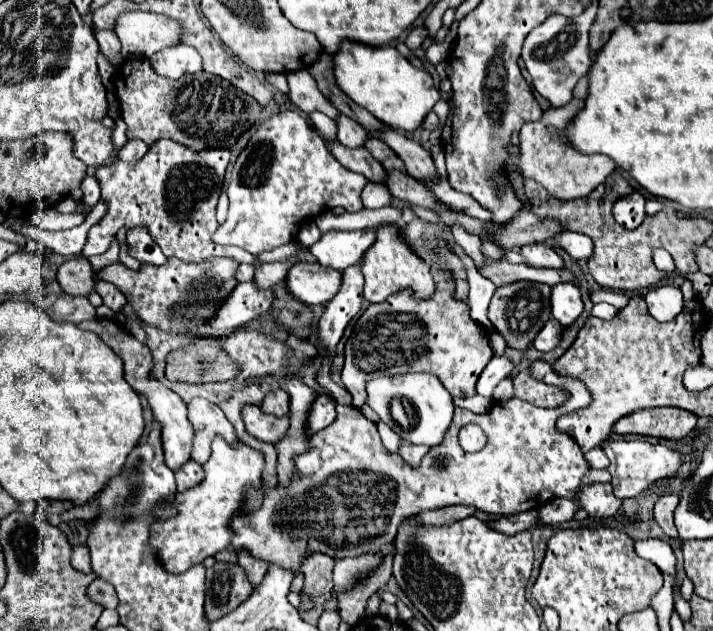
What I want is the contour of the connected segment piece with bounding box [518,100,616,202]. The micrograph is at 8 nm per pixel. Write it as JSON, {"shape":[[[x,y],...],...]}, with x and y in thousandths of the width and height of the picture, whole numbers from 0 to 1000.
{"shape":[[[802,158],[799,165],[788,168],[788,171],[771,171],[760,181],[757,190],[752,193],[738,193],[729,206],[729,228],[727,228],[727,279],[732,285],[752,285],[757,295],[763,295],[769,301],[771,311],[797,320],[797,317],[808,317],[808,314],[819,314],[825,311],[839,292],[844,292],[864,266],[864,260],[844,244],[836,247],[816,247],[808,244],[808,238],[794,235],[785,219],[769,212],[769,200],[780,200],[783,206],[791,206],[791,200],[808,184],[808,177],[813,174],[816,162],[813,158]]]}

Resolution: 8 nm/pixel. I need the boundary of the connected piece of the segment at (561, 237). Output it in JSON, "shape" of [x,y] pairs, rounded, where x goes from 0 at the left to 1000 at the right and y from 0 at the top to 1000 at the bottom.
{"shape":[[[788,368],[777,374],[777,384],[785,387],[805,412],[825,409],[830,403],[830,380],[811,368]]]}

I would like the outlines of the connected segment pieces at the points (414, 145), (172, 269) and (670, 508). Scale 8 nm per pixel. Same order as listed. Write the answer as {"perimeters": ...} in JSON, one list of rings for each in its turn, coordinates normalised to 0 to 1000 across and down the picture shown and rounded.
{"perimeters":[[[[555,206],[530,209],[525,216],[536,219],[564,250],[575,279],[581,279],[586,285],[606,288],[606,292],[617,288],[617,279],[612,276],[612,260],[609,260],[606,244],[600,238],[595,238],[586,225],[569,219],[564,209],[555,209]]],[[[238,406],[227,422],[199,418],[194,428],[185,428],[171,415],[160,415],[146,422],[137,431],[137,441],[171,460],[171,466],[180,472],[180,482],[202,513],[224,520],[233,529],[278,536],[281,529],[275,520],[292,513],[323,463],[331,456],[334,422],[337,415],[325,409],[292,409],[289,415],[272,418]]],[[[931,783],[920,802],[917,802],[917,821],[923,834],[931,840],[934,849],[948,853],[948,834],[945,834],[945,808],[951,805],[951,786],[948,783]]]]}

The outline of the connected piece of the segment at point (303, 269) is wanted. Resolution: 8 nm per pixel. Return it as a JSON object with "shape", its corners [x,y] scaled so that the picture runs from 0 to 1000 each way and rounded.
{"shape":[[[418,415],[404,428],[398,453],[410,472],[438,485],[457,482],[477,456],[477,441],[474,428],[454,425],[446,415]]]}

